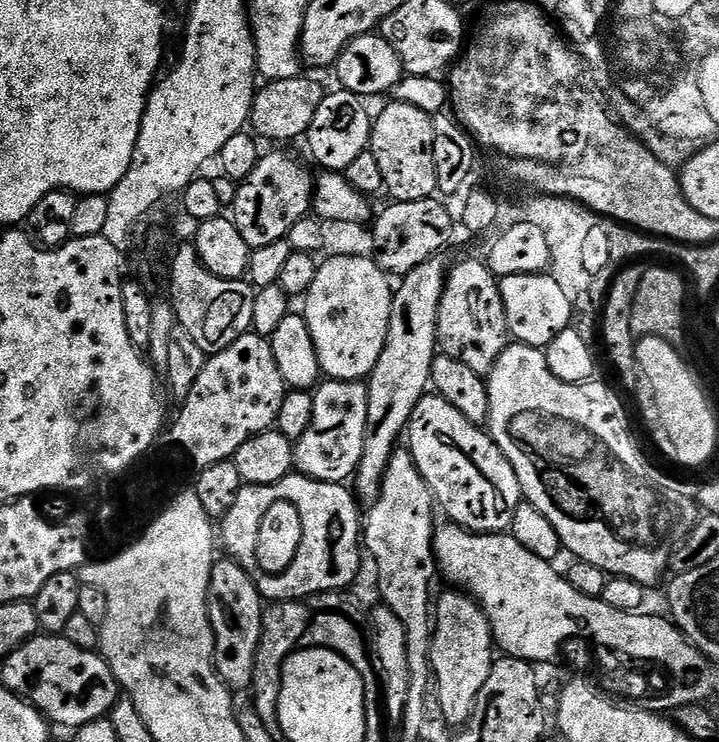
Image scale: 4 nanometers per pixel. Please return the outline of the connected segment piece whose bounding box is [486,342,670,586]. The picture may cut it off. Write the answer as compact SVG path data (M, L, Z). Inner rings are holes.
M519 342L509 343L491 372L487 373L488 397L490 398L490 410L488 411L487 431L496 445L502 450L502 454L514 466L514 474L518 474L520 491L527 503L533 504L539 512L546 514L550 526L558 534L561 545L573 553L575 559L582 562L590 562L590 566L598 566L598 570L608 573L609 577L625 576L634 582L651 586L660 580L663 572L669 571L670 564L664 561L664 548L660 548L660 536L664 536L664 512L660 512L660 500L656 500L656 492L652 492L652 484L648 484L649 469L644 465L644 456L632 437L632 424L628 421L628 412L620 401L620 396L612 388L597 382L571 384L555 377L547 364L545 349L535 348L529 344Z

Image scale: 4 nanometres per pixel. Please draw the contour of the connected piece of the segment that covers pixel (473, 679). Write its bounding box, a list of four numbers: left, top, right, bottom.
[431,590,494,726]

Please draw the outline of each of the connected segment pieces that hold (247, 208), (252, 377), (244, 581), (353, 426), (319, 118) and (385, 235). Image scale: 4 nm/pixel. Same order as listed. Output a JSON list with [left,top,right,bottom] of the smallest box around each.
[[230,152,314,249],[170,330,285,469],[208,558,265,693],[294,380,368,484],[306,90,374,173],[371,198,452,278]]

